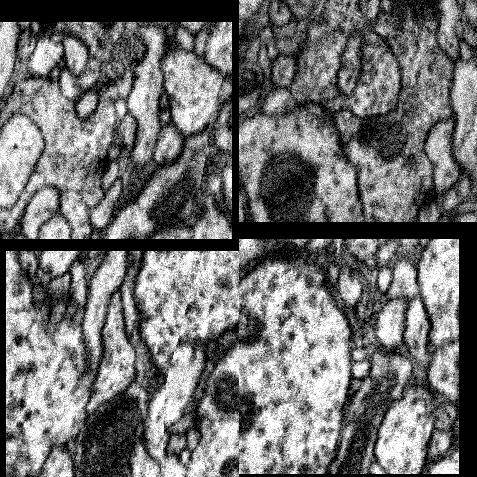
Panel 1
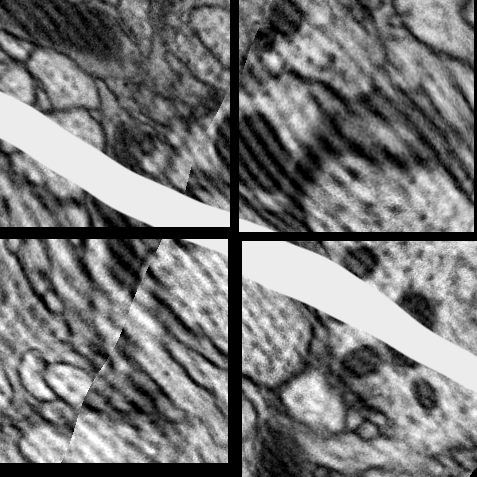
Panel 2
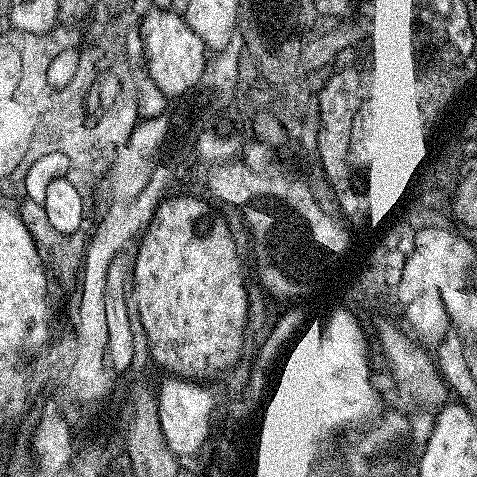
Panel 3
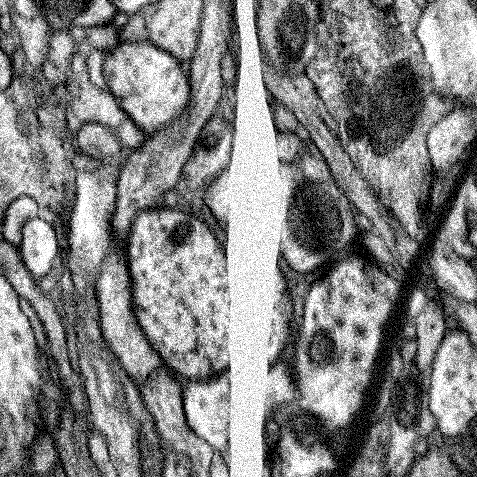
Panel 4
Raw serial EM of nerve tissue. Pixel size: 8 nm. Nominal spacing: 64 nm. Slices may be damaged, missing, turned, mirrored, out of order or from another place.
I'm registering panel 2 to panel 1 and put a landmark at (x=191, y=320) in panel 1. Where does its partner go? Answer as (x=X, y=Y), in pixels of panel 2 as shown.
(x=279, y=359)

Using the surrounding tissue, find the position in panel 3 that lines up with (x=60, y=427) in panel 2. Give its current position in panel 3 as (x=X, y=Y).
(x=25, y=228)

